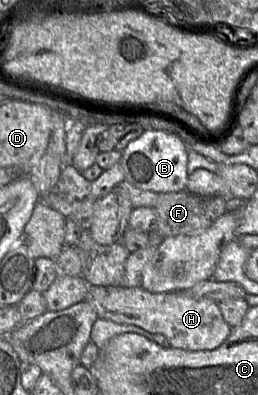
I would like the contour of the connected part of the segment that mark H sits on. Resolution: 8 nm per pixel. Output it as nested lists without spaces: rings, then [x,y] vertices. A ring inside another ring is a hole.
[[[90,286],[85,301],[94,307],[99,319],[102,318],[102,304],[109,304],[110,308],[116,307],[116,312],[124,312],[128,318],[125,324],[138,326],[152,334],[161,334],[168,339],[171,347],[186,351],[214,350],[225,342],[232,329],[223,318],[218,302],[194,297],[187,290],[154,294],[141,287]]]

